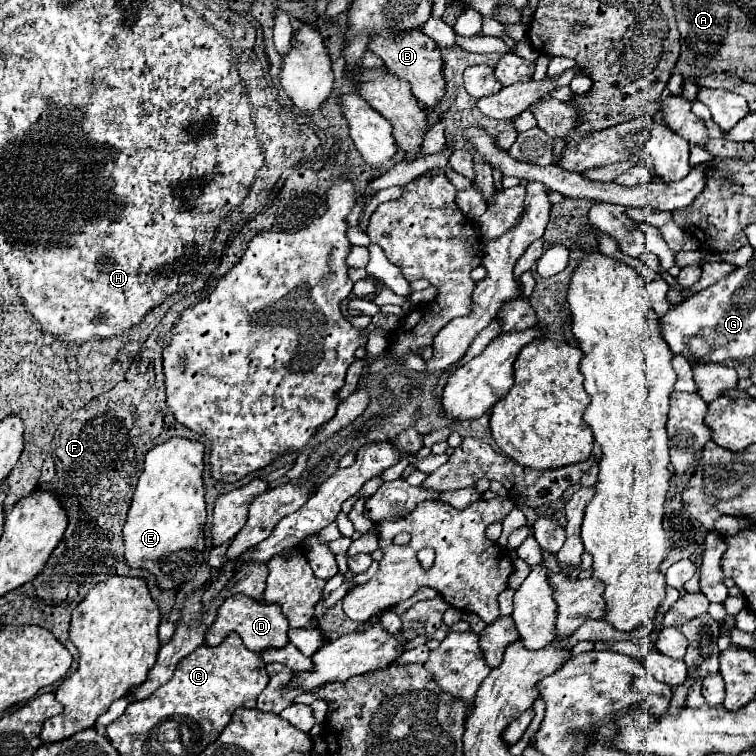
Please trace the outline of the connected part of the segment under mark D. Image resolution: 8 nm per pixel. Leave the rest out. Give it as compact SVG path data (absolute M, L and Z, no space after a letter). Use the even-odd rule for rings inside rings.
M242 595L230 597L226 603L222 603L214 625L206 633L206 645L216 647L232 631L236 631L242 637L244 647L254 653L262 653L266 649L282 649L284 645L288 645L288 621L282 609L278 609L276 605L266 605L264 601L262 603L248 601Z

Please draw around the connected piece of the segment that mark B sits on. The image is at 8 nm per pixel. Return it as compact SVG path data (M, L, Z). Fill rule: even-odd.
M410 29L400 35L388 35L388 37L374 35L368 43L368 49L384 61L384 65L390 73L394 73L396 77L402 77L410 83L412 95L416 97L416 101L422 107L436 107L440 103L446 81L442 75L440 49L428 35L424 35L420 29Z

